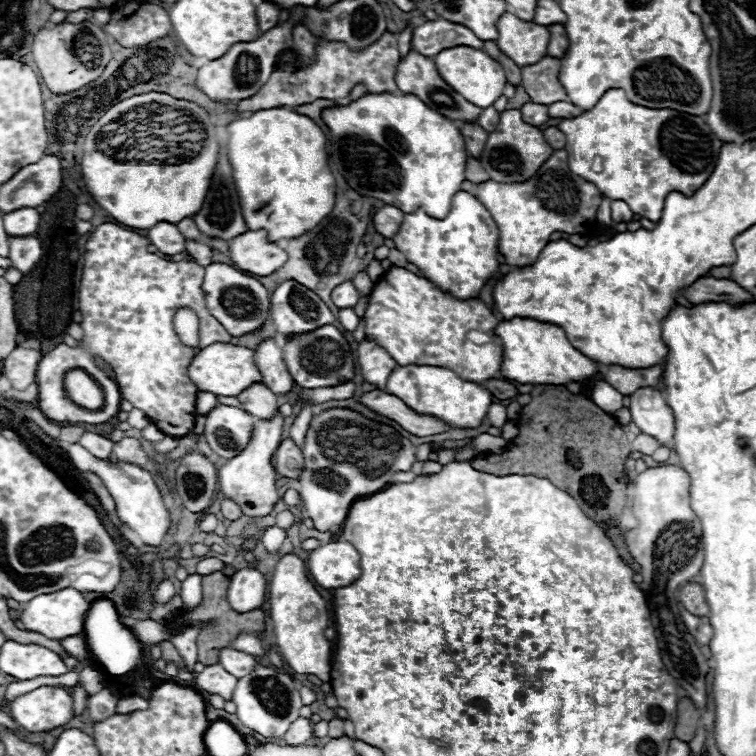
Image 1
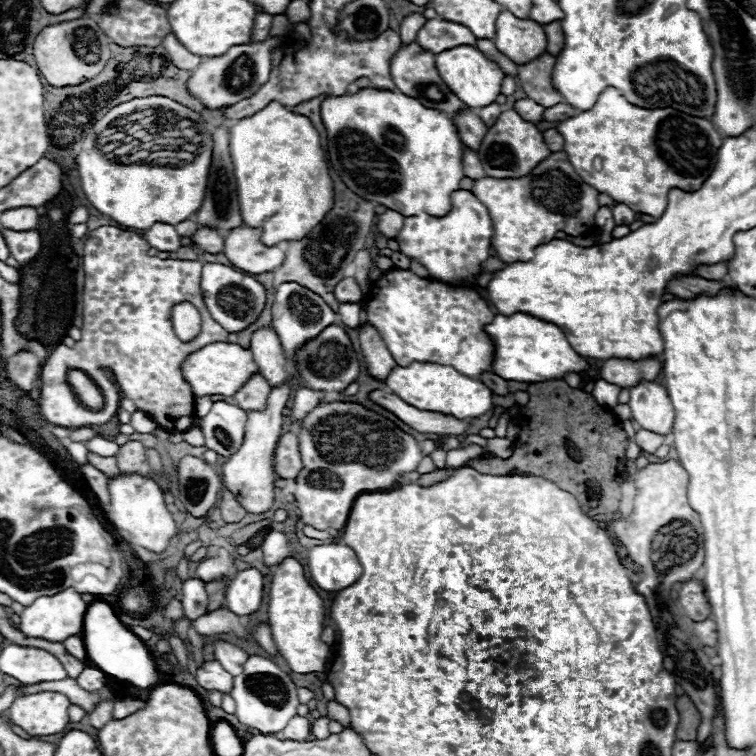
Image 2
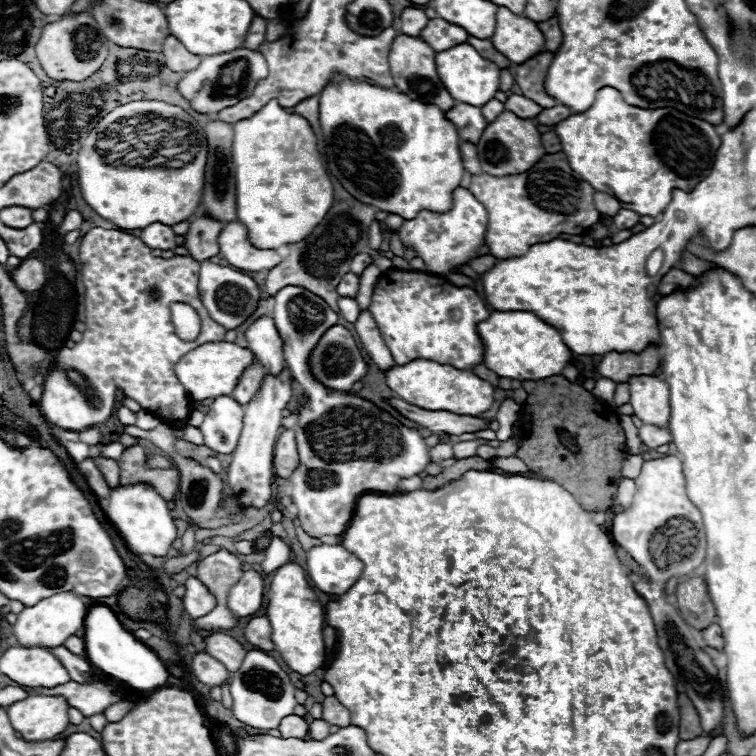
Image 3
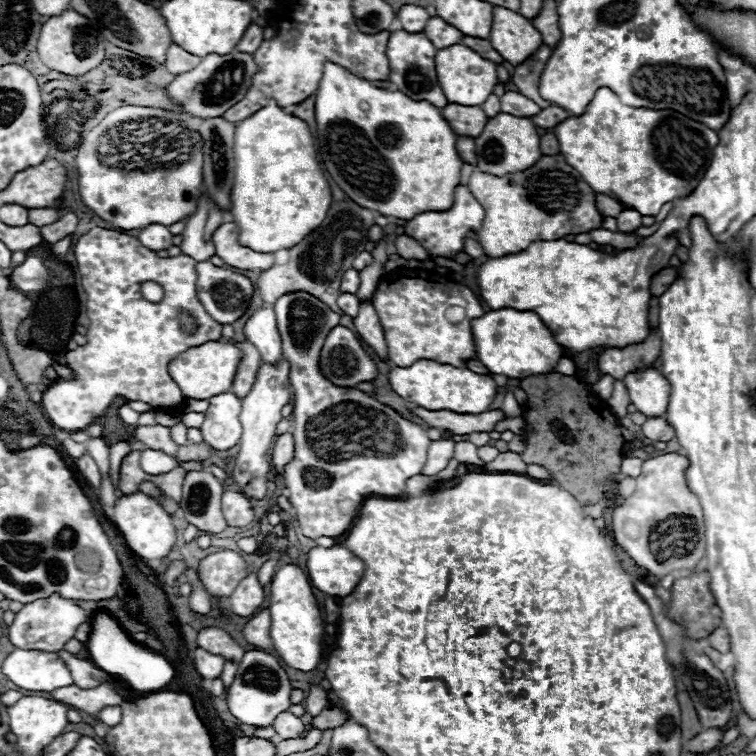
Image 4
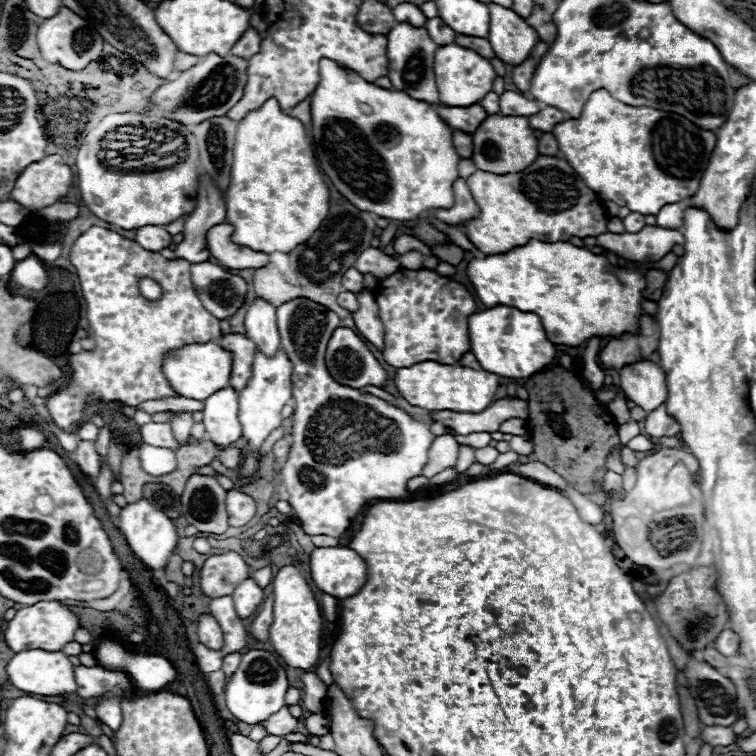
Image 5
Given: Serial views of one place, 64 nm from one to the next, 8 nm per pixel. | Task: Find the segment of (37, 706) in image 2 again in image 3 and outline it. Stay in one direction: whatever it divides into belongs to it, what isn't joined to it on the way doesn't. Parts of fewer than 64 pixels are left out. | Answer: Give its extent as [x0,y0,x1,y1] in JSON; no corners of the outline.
[6,696,68,742]

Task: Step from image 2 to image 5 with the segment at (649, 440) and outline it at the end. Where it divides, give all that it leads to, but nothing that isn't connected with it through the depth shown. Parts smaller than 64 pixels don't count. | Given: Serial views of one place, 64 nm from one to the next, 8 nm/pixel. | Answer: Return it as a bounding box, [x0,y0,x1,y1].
[644,406,680,436]

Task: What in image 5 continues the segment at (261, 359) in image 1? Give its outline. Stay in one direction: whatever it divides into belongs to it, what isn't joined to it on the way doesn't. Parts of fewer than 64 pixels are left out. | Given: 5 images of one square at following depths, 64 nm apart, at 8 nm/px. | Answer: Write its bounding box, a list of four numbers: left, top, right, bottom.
[246,298,280,354]

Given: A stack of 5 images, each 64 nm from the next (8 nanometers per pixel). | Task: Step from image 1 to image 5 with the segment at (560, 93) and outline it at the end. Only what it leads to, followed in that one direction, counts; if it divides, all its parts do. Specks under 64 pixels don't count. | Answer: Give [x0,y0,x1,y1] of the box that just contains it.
[512,40,548,96]

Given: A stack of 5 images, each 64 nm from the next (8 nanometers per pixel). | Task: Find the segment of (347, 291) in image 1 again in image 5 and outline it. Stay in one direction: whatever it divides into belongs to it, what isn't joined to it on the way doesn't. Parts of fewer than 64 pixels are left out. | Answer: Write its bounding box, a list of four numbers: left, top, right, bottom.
[342,268,364,294]

